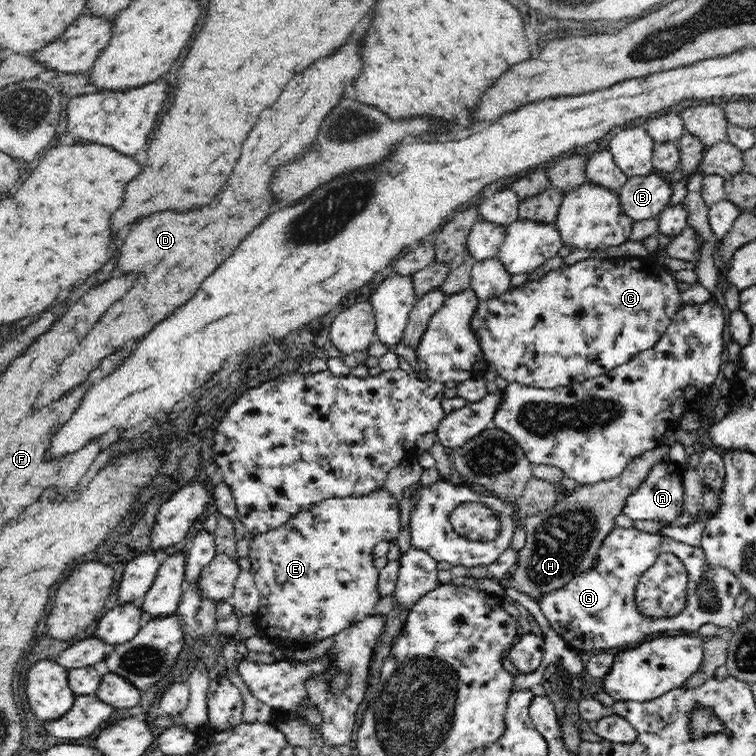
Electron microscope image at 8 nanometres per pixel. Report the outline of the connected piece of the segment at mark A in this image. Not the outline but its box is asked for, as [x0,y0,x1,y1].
[622,462,684,526]

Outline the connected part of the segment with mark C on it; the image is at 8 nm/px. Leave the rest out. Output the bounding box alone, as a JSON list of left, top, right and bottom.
[470,257,683,389]

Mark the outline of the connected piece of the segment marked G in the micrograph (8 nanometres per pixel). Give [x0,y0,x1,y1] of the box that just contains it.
[536,527,742,654]

